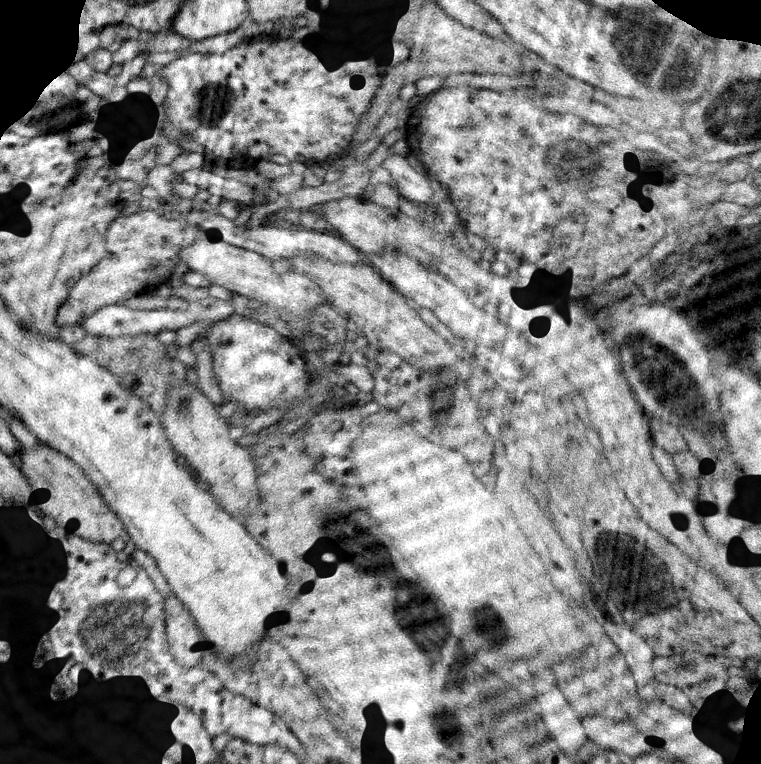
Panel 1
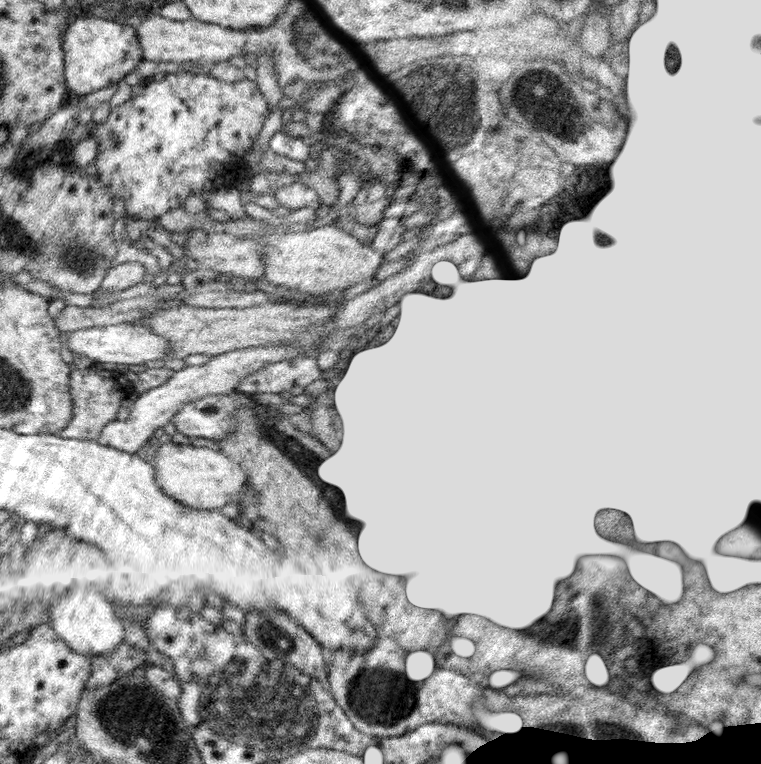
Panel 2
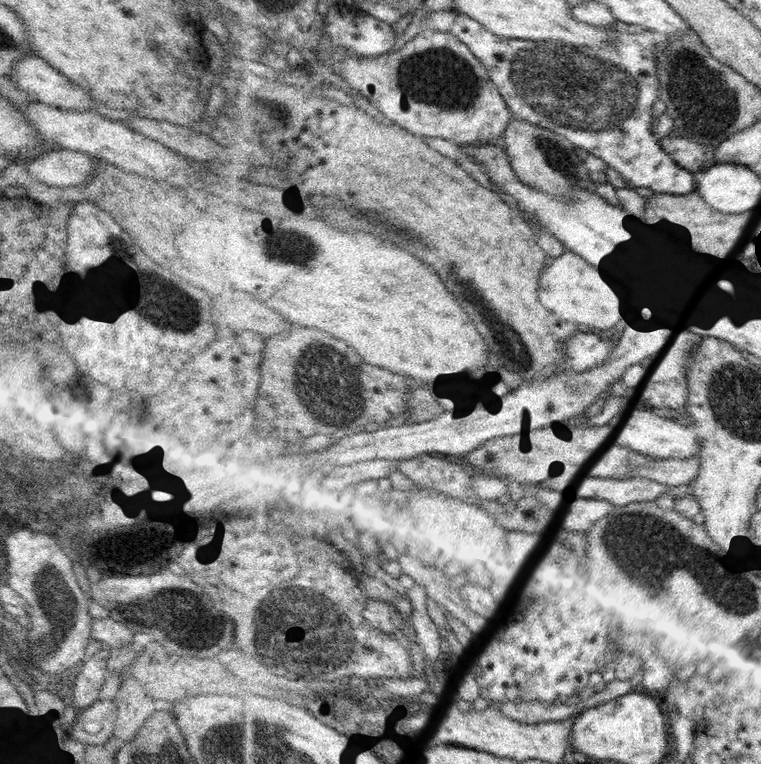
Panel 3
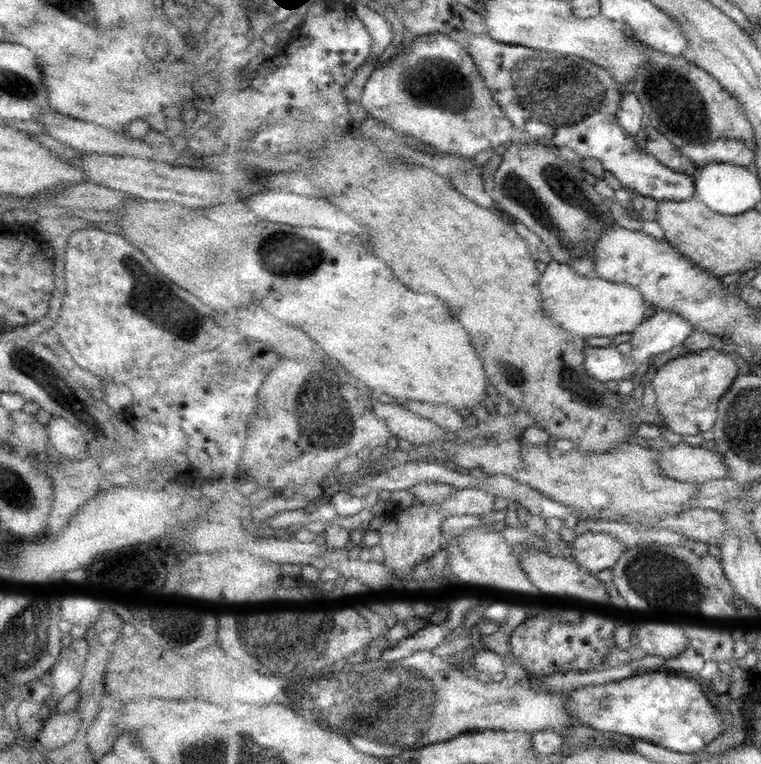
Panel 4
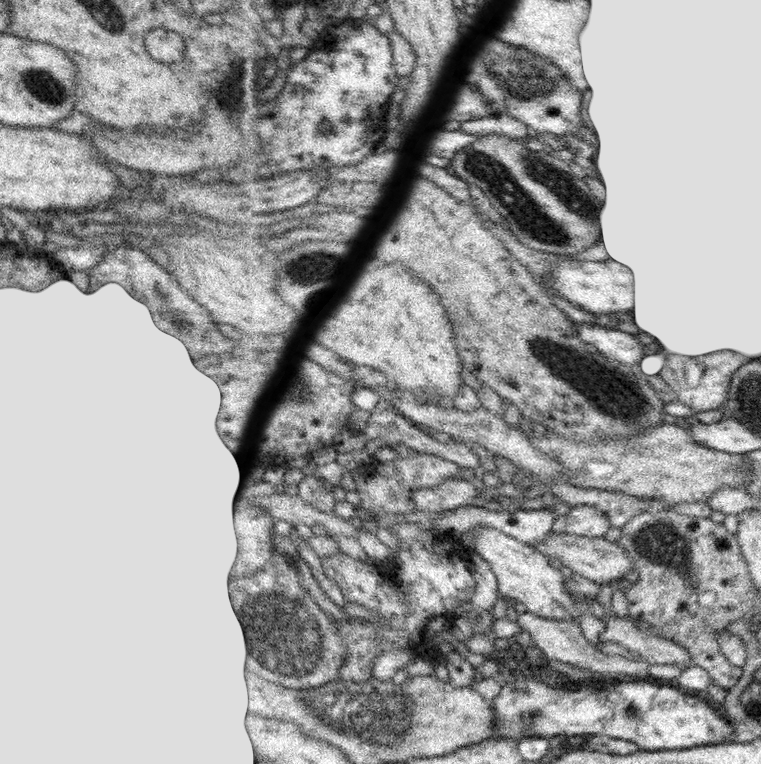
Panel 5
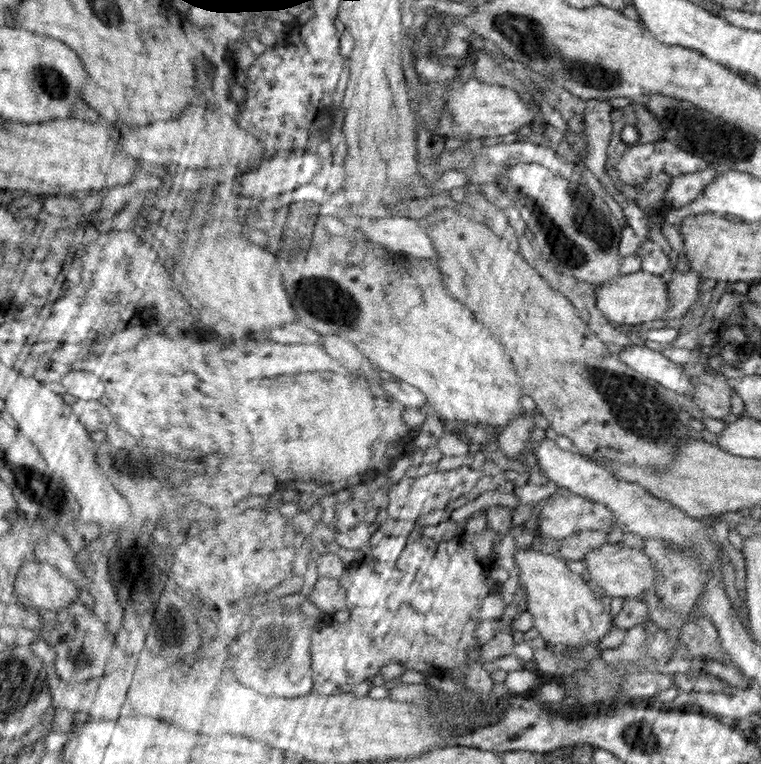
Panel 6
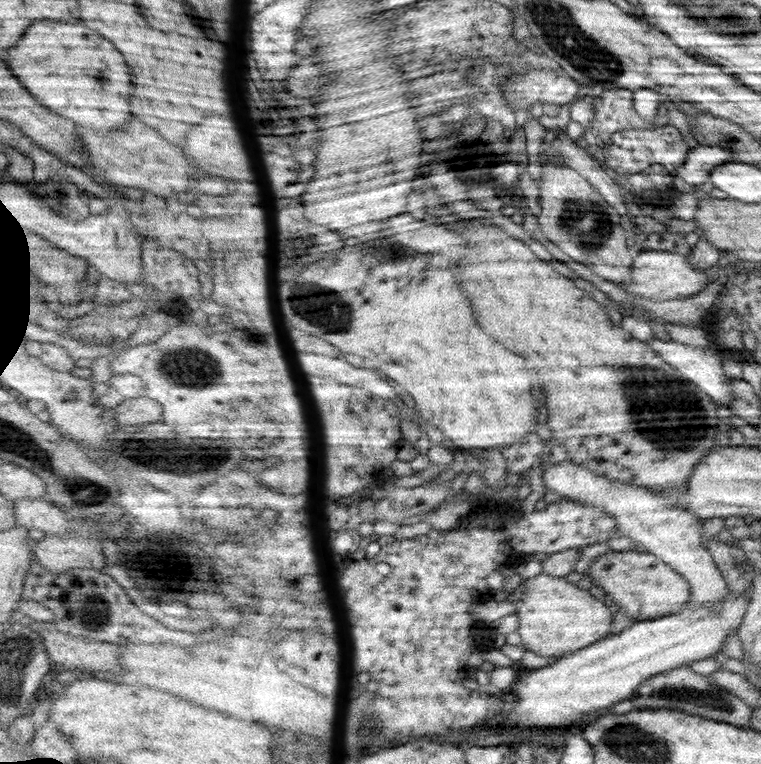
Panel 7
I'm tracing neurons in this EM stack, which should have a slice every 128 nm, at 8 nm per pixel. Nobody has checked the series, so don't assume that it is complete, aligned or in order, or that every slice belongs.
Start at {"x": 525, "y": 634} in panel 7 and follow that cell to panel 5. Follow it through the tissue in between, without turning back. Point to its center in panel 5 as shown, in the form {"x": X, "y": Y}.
{"x": 524, "y": 575}

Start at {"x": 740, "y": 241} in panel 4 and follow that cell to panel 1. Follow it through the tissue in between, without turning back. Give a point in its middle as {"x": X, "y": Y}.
{"x": 59, "y": 489}

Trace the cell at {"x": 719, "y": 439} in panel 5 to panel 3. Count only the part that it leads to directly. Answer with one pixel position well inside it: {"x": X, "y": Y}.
{"x": 648, "y": 434}

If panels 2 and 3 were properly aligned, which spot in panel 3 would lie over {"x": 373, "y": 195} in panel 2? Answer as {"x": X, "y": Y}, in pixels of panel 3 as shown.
{"x": 400, "y": 557}

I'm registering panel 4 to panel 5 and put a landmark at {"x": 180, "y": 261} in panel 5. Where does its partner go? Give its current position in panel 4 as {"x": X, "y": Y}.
{"x": 161, "y": 243}

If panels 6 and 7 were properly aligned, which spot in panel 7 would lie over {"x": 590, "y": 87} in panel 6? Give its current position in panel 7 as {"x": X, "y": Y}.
{"x": 589, "y": 74}

